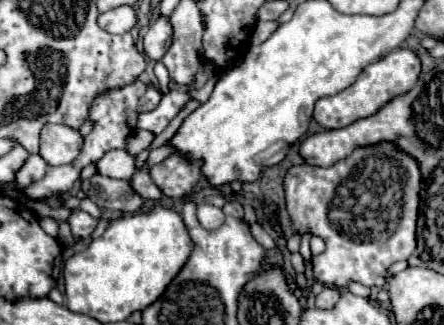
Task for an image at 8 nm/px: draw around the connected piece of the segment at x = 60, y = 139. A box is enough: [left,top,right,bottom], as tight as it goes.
[39,124,83,166]

